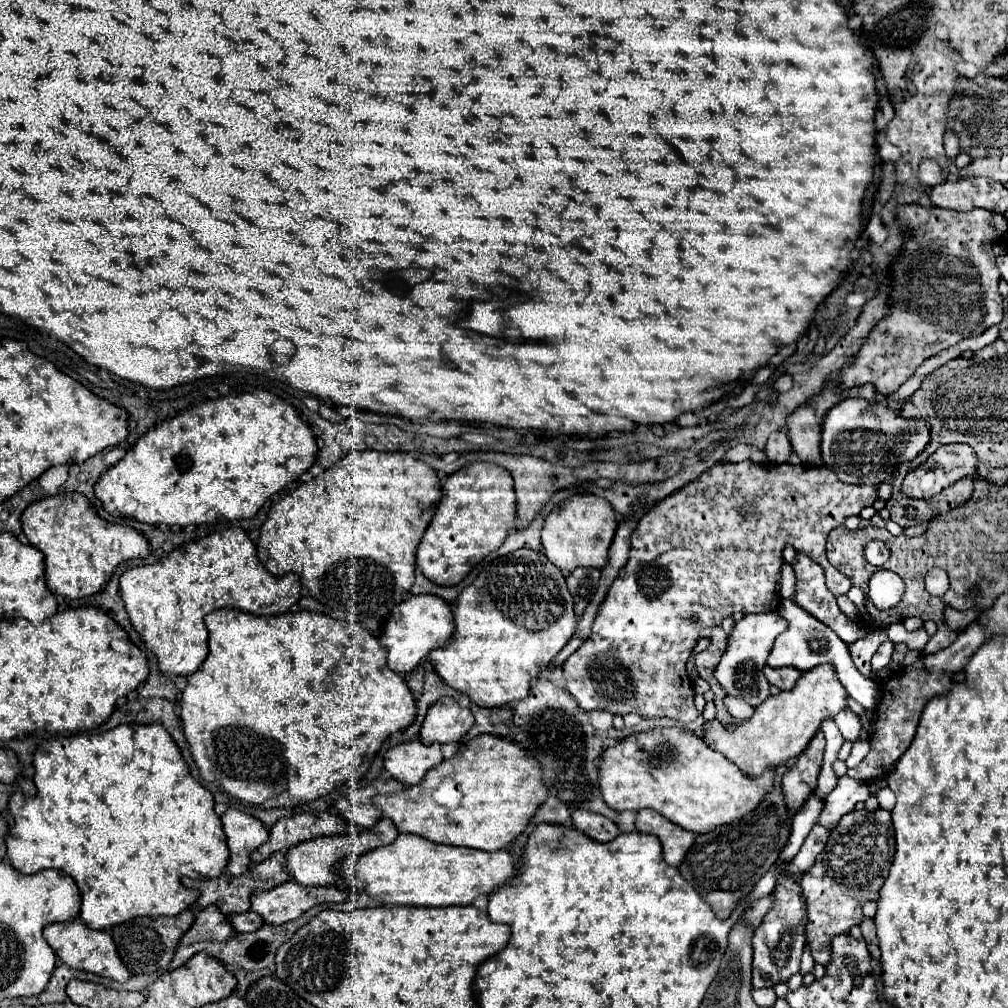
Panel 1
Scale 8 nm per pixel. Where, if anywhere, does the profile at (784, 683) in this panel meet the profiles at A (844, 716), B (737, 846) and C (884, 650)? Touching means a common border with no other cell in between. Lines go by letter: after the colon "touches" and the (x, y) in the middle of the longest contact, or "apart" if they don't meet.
A: apart
B: apart
C: apart

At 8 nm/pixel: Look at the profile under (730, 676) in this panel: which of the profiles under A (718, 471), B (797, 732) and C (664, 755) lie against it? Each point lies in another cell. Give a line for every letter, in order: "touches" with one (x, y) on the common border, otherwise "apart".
A: touches (760, 612)
B: touches (763, 701)
C: apart

